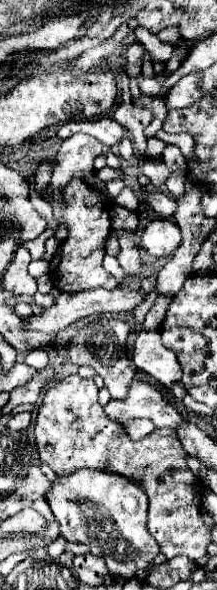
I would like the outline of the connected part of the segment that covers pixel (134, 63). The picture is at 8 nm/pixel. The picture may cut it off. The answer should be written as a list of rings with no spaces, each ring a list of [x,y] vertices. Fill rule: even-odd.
[[[133,43],[133,45],[129,47],[129,51],[127,51],[127,61],[129,61],[129,65],[131,65],[129,69],[131,69],[133,73],[139,73],[139,71],[141,71],[141,63],[139,63],[141,55],[143,55],[143,49],[141,49],[141,45]]]

